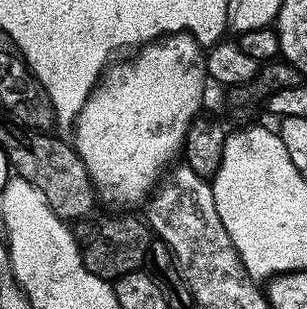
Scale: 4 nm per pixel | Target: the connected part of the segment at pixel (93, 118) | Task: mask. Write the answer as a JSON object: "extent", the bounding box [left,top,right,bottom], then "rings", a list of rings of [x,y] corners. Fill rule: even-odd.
{"extent":[74,33,210,209],"rings":[[[187,33],[161,37],[141,46],[133,55],[136,55],[133,59],[125,63],[113,62],[105,70],[100,82],[92,88],[92,95],[74,124],[74,146],[86,165],[88,176],[92,178],[95,194],[99,198],[101,195],[108,203],[117,203],[120,209],[132,209],[135,203],[143,204],[161,182],[165,174],[164,166],[175,155],[177,158],[181,154],[186,133],[201,114],[204,82],[210,79],[205,48],[200,46],[193,35]]]}

